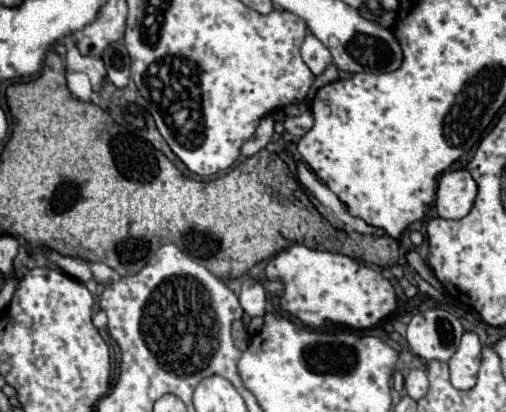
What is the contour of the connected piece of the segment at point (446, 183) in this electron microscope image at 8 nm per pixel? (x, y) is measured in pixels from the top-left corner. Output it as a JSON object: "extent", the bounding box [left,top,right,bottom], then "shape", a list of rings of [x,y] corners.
{"extent":[436,170,476,220],"shape":[[[468,170],[446,172],[438,182],[436,192],[436,210],[440,218],[458,220],[464,218],[476,198],[476,182]]]}

